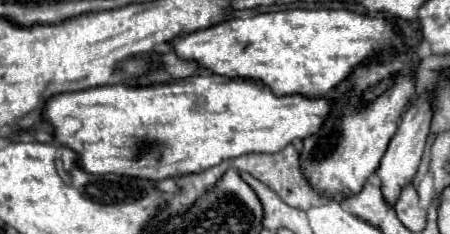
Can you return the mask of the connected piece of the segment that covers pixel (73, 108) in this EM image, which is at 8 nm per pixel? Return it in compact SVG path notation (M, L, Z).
M206 72L206 76L196 74L168 84L114 84L58 94L46 102L44 120L54 126L56 140L80 156L80 166L86 172L118 174L158 182L176 174L198 174L220 164L222 160L238 158L250 152L280 152L296 138L304 140L320 132L326 116L330 116L330 108L332 100L326 96L276 96L258 80L230 80L226 76Z

